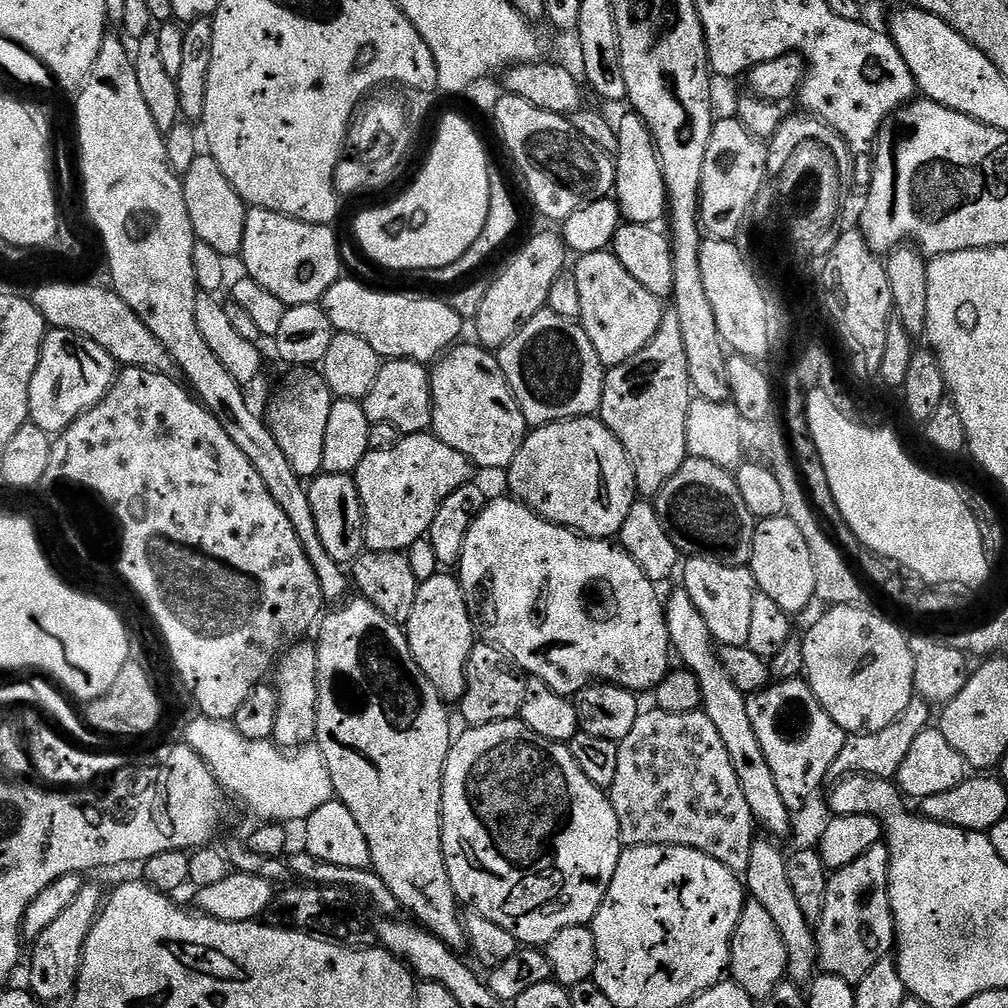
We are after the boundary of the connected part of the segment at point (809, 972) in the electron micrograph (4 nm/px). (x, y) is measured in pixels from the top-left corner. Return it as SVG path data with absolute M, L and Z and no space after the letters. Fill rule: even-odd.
M757 838L750 850L750 866L746 873L746 892L753 900L757 900L770 914L770 919L778 925L778 934L782 934L782 942L786 946L786 976L797 986L807 986L812 983L818 972L816 959L816 933L814 926L806 922L790 880L786 875L788 857L785 849L775 848L768 838Z

